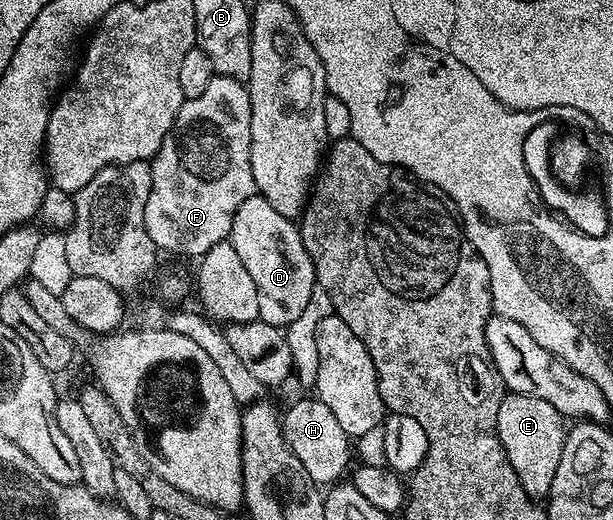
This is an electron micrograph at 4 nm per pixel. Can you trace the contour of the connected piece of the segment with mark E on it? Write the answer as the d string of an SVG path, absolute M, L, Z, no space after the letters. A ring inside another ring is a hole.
M516 391L504 394L501 409L497 409L497 433L505 449L505 457L509 457L509 465L513 465L517 481L521 481L521 489L525 489L533 500L546 500L553 489L553 477L557 477L557 465L561 465L563 452L563 423L564 416L553 409L549 401Z

